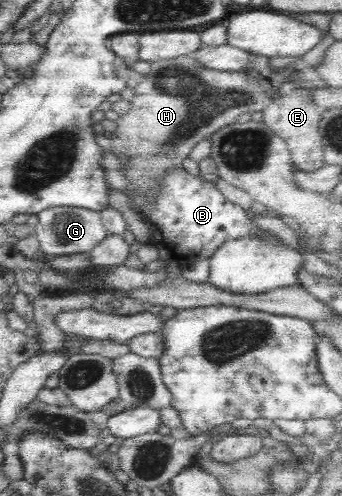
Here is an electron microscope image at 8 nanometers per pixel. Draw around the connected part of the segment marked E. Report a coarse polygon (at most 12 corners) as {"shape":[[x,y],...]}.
{"shape":[[308,87],[279,94],[261,121],[285,141],[296,171],[325,164],[323,110]]}

